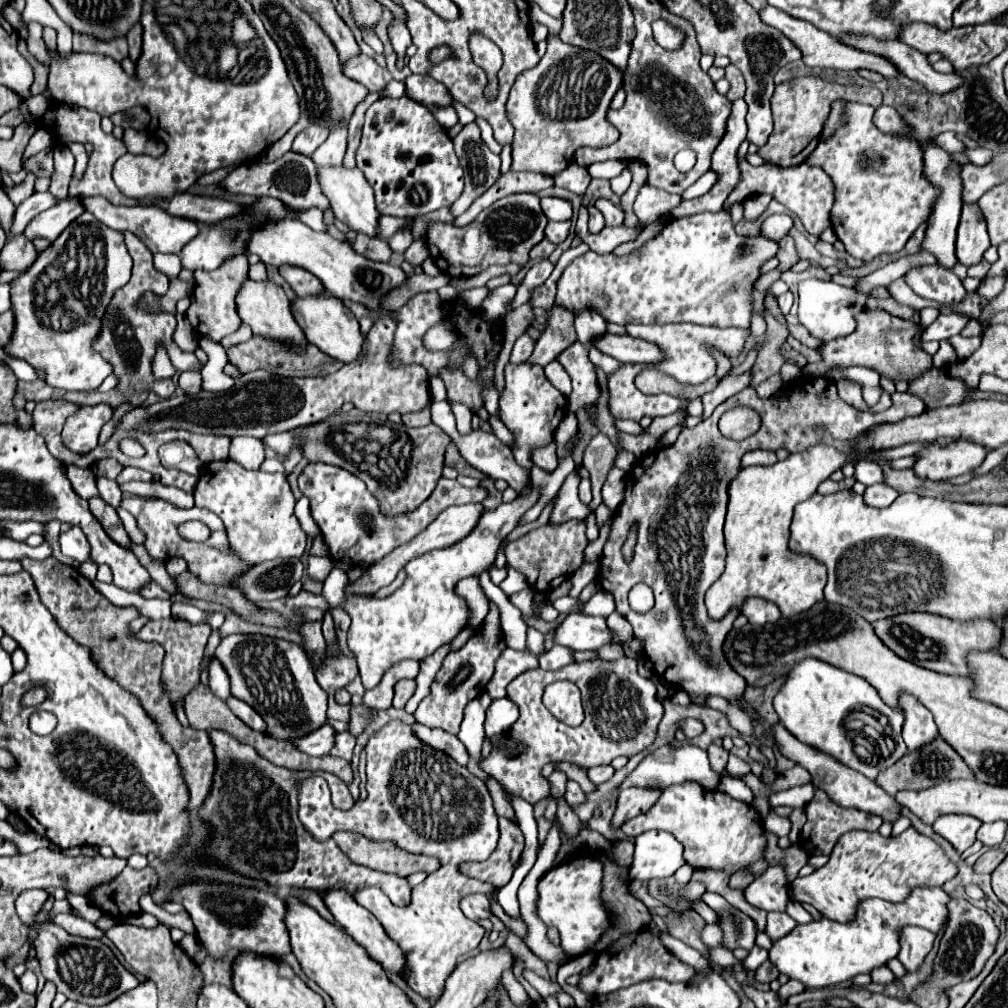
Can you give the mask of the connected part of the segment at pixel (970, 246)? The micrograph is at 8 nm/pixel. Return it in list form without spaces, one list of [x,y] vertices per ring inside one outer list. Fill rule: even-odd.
[[[976,204],[962,206],[962,218],[958,224],[958,238],[956,238],[958,262],[970,268],[982,260],[988,248],[990,238],[986,232],[984,216],[980,216],[980,208],[976,208]]]

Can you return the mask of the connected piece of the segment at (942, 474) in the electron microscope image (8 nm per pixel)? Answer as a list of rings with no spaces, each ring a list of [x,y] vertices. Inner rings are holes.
[[[956,440],[946,446],[930,444],[916,452],[916,462],[912,466],[918,478],[926,480],[946,480],[952,476],[962,476],[978,468],[988,450],[970,440]]]

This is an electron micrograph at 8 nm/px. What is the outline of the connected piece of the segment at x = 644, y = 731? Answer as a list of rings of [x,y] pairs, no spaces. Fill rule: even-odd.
[[[628,656],[610,664],[604,660],[570,664],[556,672],[546,672],[542,668],[528,670],[508,684],[508,698],[520,708],[520,718],[506,732],[504,742],[492,744],[490,754],[482,758],[478,766],[496,778],[510,796],[518,796],[532,806],[550,796],[550,782],[542,776],[544,764],[566,760],[590,770],[610,764],[616,756],[638,754],[654,742],[656,726],[664,714],[656,698],[656,686],[650,678],[642,678],[636,672],[636,658]],[[554,680],[570,680],[580,688],[586,714],[580,726],[566,726],[542,704],[542,692]],[[518,746],[524,750],[518,750]]]

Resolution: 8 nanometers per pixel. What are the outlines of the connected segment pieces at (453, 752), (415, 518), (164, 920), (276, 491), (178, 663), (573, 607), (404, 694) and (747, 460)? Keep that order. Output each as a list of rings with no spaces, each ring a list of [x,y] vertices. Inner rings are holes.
[[[412,724],[412,732],[414,732],[414,736],[418,740],[424,740],[424,744],[428,744],[428,746],[432,746],[436,750],[446,752],[458,764],[466,766],[468,752],[466,752],[466,746],[458,740],[458,736],[448,734],[448,732],[440,730],[440,728],[428,728],[428,726],[422,726],[422,724]]]
[[[308,464],[302,474],[298,476],[300,492],[310,500],[310,512],[314,522],[318,524],[324,542],[328,546],[330,558],[334,562],[342,562],[348,566],[366,564],[372,566],[374,562],[382,560],[388,552],[398,548],[400,544],[412,540],[418,532],[422,532],[430,522],[436,520],[440,512],[454,504],[468,504],[468,502],[482,502],[488,498],[486,488],[464,488],[456,480],[440,478],[434,492],[428,500],[420,504],[414,512],[386,516],[380,510],[378,500],[368,492],[366,484],[352,472],[332,466],[332,464]]]
[[[144,894],[140,898],[139,905],[142,912],[154,915],[160,923],[168,925],[171,928],[180,928],[186,933],[195,932],[193,921],[187,912],[182,911],[176,914],[170,914],[156,905],[155,902],[149,903],[149,901],[150,896],[148,894]]]
[[[232,460],[212,462],[202,466],[194,498],[196,506],[212,510],[224,522],[232,548],[250,566],[274,558],[300,558],[306,548],[306,534],[294,516],[296,500],[282,474],[252,472]]]
[[[166,618],[166,620],[158,620],[158,622],[150,620],[140,632],[134,634],[134,638],[138,638],[138,640],[154,640],[164,646],[166,656],[162,662],[162,688],[168,692],[174,712],[176,712],[178,702],[182,698],[186,698],[188,692],[192,692],[192,688],[196,688],[200,684],[200,662],[202,662],[204,646],[206,646],[210,634],[212,634],[210,626],[204,626],[204,624],[192,626],[184,620],[174,620],[174,618]]]
[[[564,596],[564,598],[558,598],[554,602],[554,608],[560,612],[560,614],[570,614],[570,612],[582,612],[586,606],[586,602],[582,602],[580,598],[572,598],[572,596]]]
[[[400,680],[396,686],[394,686],[394,702],[392,706],[394,708],[404,708],[404,704],[410,700],[410,696],[414,694],[414,680]]]
[[[754,450],[754,452],[748,452],[744,454],[744,460],[742,460],[742,466],[748,468],[748,466],[756,466],[756,464],[762,464],[762,466],[770,466],[776,462],[776,454],[772,450]]]

